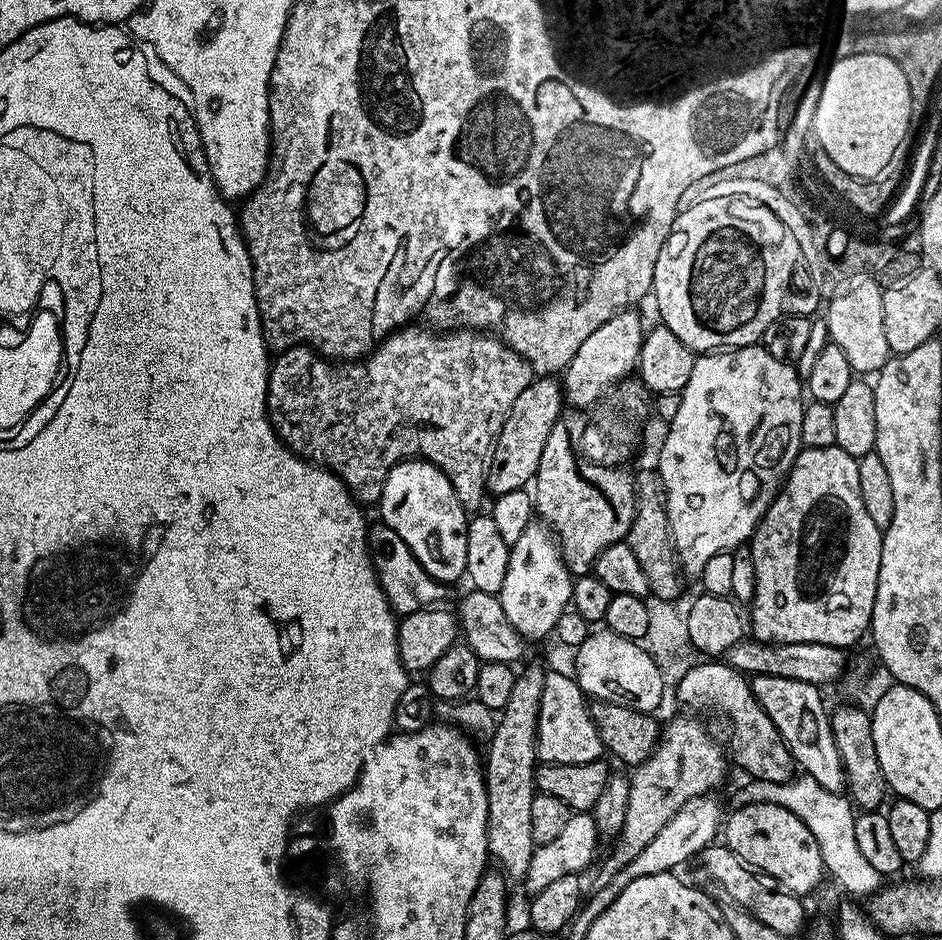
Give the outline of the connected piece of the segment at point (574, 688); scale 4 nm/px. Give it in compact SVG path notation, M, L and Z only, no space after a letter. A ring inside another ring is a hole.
M545 671L545 685L542 689L541 705L538 709L536 755L546 764L581 764L594 762L605 755L606 749L598 730L592 721L589 697L580 689L580 684L564 672Z

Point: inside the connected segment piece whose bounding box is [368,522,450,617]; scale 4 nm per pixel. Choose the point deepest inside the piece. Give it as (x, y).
(408, 588)

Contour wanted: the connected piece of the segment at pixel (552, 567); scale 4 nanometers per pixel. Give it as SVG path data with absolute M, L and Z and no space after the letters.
M531 522L508 550L510 562L506 566L506 578L498 593L502 610L510 626L525 641L551 637L556 631L558 618L572 603L573 575L560 557L560 545L556 543L549 527L543 522Z

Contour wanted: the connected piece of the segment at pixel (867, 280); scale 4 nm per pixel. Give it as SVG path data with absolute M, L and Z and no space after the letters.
M845 275L832 297L827 297L828 338L846 354L853 373L875 374L890 359L886 330L882 327L882 294L884 288L875 280L875 275Z

